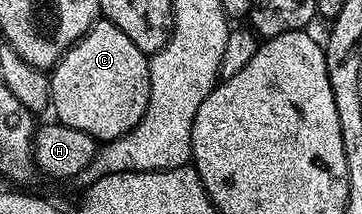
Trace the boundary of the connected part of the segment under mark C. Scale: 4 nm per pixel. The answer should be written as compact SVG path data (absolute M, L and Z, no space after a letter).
M106 19L96 21L50 70L49 105L55 108L54 120L85 131L100 143L125 135L145 115L150 66L148 54L142 53L121 27Z

